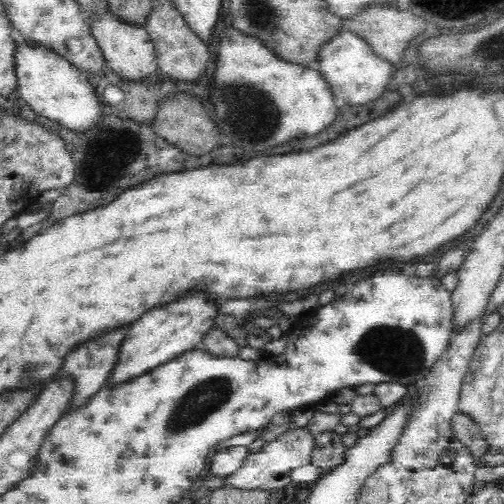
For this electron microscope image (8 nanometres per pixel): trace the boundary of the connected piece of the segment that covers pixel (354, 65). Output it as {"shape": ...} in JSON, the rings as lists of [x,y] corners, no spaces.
{"shape":[[[344,28],[340,29],[336,35],[331,36],[319,46],[315,56],[315,67],[322,75],[322,78],[328,83],[333,94],[333,101],[338,107],[344,103],[364,104],[378,98],[384,92],[393,73],[390,61],[376,55],[373,48],[365,40],[362,40],[360,36]]]}

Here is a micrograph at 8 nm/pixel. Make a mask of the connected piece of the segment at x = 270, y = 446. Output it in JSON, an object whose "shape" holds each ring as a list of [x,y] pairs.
{"shape":[[[309,426],[304,428],[290,428],[284,434],[280,434],[276,440],[264,444],[263,448],[244,458],[242,468],[239,468],[225,477],[224,484],[232,485],[242,490],[268,490],[276,494],[287,493],[292,490],[292,470],[306,466],[312,462],[312,452],[317,446],[317,436],[312,433]]]}

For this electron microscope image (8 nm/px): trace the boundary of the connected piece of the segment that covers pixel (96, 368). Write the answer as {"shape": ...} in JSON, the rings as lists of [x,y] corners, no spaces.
{"shape":[[[116,329],[93,339],[79,344],[74,352],[70,352],[70,356],[66,356],[66,362],[63,370],[58,372],[57,378],[73,376],[77,383],[77,392],[71,408],[67,413],[78,409],[80,405],[86,404],[94,394],[98,393],[106,384],[114,373],[115,365],[118,363],[118,354],[120,354],[120,346],[124,340],[126,329]]]}

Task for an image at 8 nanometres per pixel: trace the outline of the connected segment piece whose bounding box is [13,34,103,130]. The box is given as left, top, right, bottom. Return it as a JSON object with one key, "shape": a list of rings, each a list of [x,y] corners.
{"shape":[[[16,34],[13,43],[14,74],[17,80],[15,94],[25,100],[36,114],[64,122],[72,130],[88,130],[88,124],[96,122],[101,117],[103,101],[96,96],[87,79],[88,72],[81,71],[57,52],[24,40]]]}

